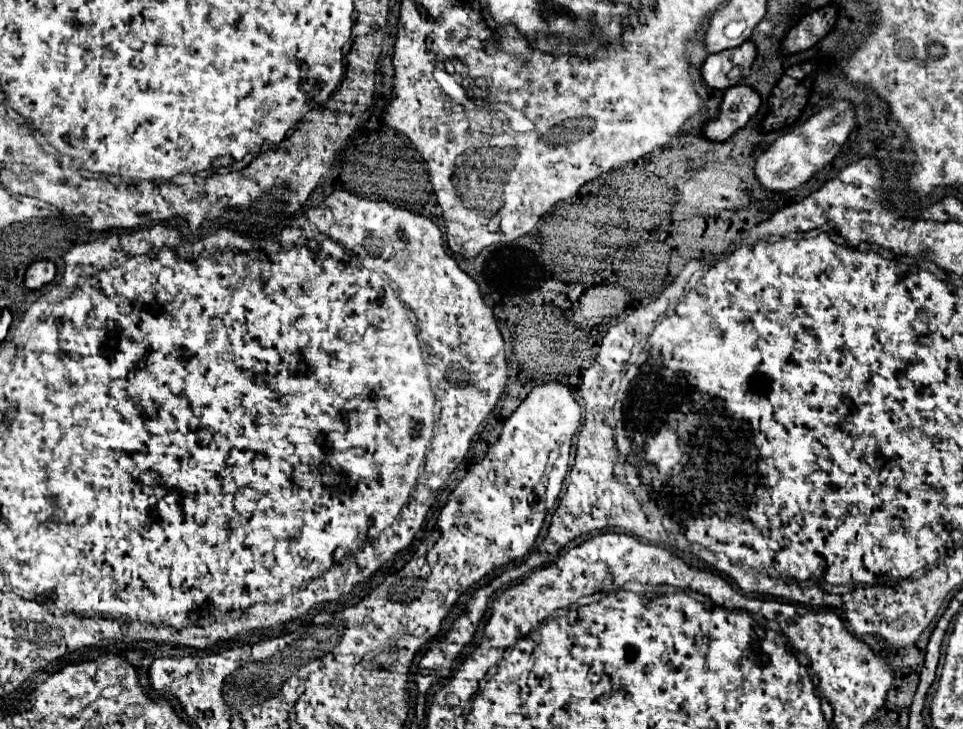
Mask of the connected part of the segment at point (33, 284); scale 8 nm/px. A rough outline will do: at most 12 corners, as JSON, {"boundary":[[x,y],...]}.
{"boundary":[[50,259],[34,261],[26,269],[28,289],[40,289],[56,275]]}

